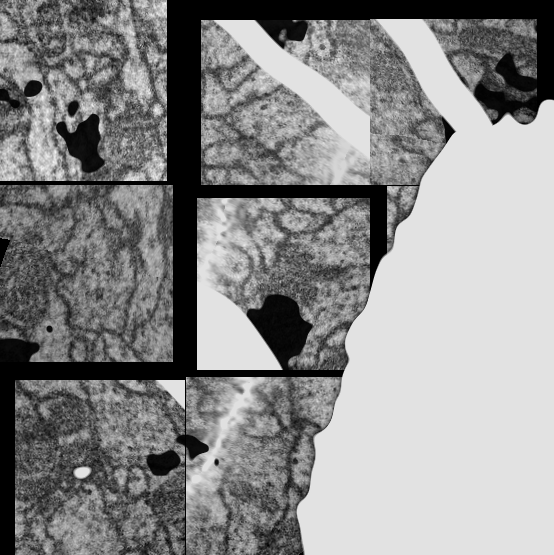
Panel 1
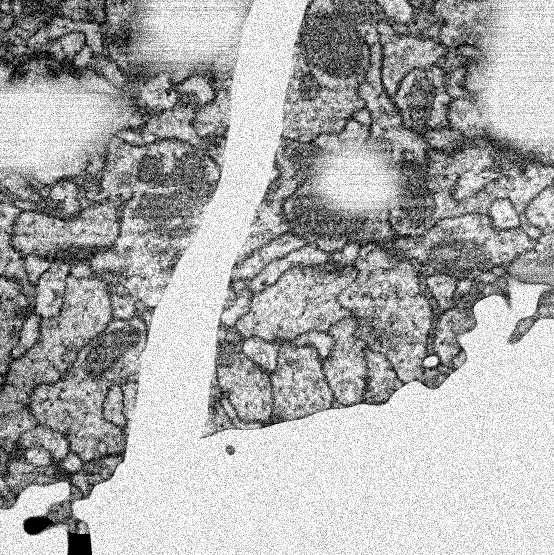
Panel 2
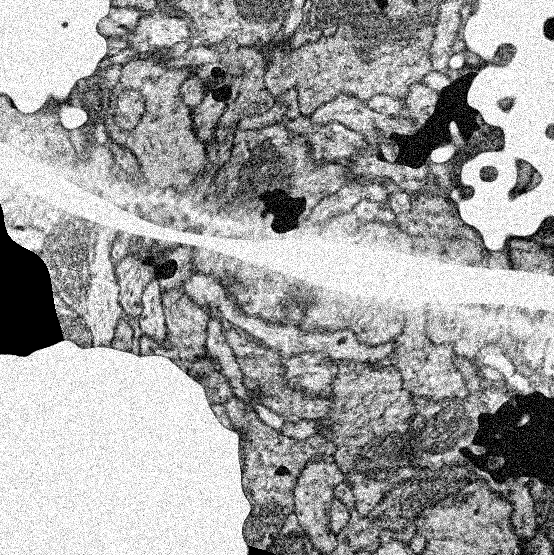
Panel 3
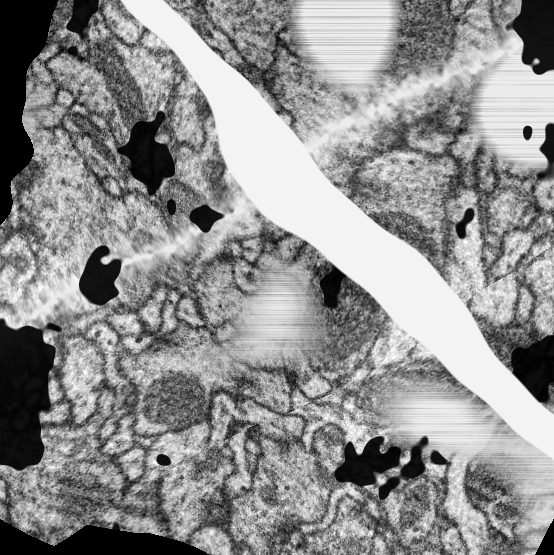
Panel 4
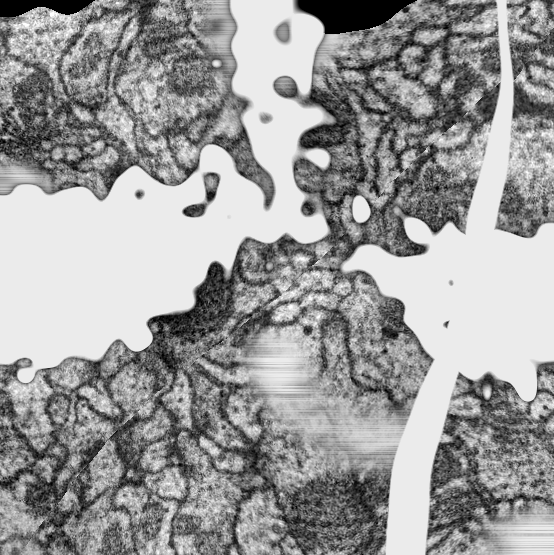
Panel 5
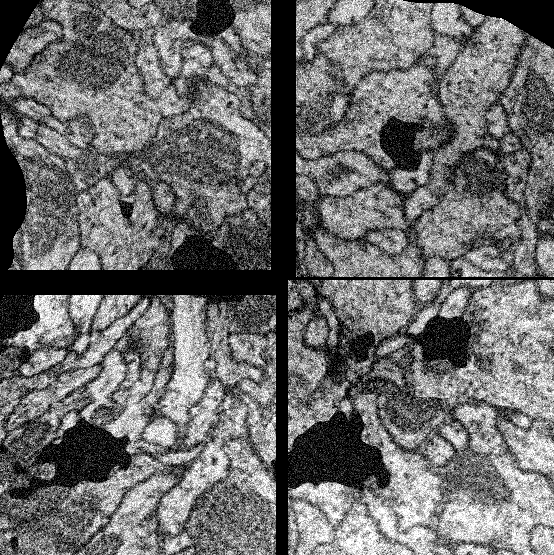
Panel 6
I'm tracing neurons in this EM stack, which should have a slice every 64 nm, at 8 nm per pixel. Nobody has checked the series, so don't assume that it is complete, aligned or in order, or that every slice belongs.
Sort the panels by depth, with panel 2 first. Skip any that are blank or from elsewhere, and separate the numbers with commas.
2, 3, 5, 1, 4, 6

